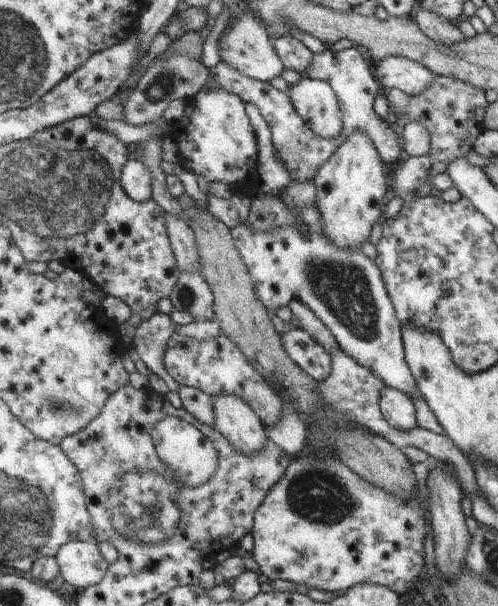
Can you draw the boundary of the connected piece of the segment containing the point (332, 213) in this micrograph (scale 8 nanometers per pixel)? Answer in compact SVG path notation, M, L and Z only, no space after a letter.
M354 131L350 138L337 150L335 155L316 173L313 180L317 188L316 208L321 215L321 225L316 227L316 232L324 233L338 248L360 248L362 240L368 238L372 224L380 216L380 208L384 206L386 194L386 178L382 172L381 159L372 141L360 131Z

